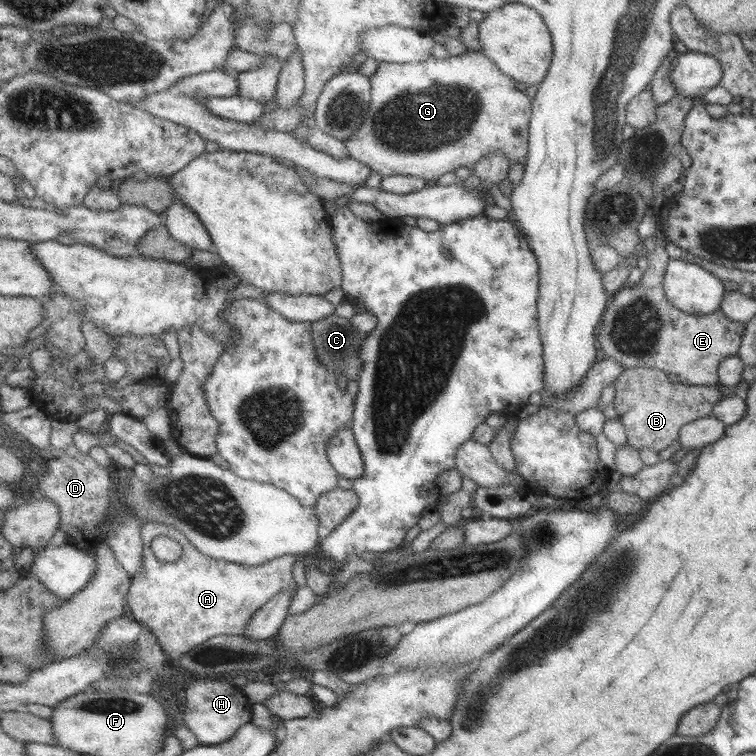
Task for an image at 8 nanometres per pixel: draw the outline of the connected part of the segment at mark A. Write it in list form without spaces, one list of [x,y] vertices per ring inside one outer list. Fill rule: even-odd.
[[[151,521],[142,526],[142,539],[144,542],[143,554],[145,558],[145,568],[143,574],[132,578],[133,584],[129,588],[128,594],[128,614],[130,617],[147,626],[159,638],[159,643],[166,654],[178,660],[178,658],[207,643],[207,640],[214,639],[218,635],[242,635],[247,632],[250,620],[261,608],[266,607],[271,600],[274,600],[281,592],[295,589],[297,582],[294,578],[294,569],[299,556],[283,556],[271,560],[270,563],[257,567],[246,566],[227,562],[227,560],[215,560],[212,556],[203,554],[186,536],[183,536],[176,526],[161,524]],[[157,536],[170,536],[183,547],[182,557],[173,563],[163,563],[153,552],[152,542]]]

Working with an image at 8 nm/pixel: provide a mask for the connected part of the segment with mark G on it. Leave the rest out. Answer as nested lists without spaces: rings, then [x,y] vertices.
[[[467,51],[465,54],[459,56],[432,57],[421,62],[407,64],[378,62],[376,72],[370,78],[371,83],[373,83],[373,92],[369,115],[366,117],[361,129],[359,129],[359,133],[347,140],[346,144],[353,159],[367,164],[367,166],[382,177],[393,175],[413,176],[415,178],[422,178],[428,183],[433,183],[441,174],[445,174],[445,172],[453,172],[455,169],[461,167],[472,169],[481,158],[489,153],[501,153],[503,157],[507,158],[509,165],[515,163],[524,165],[525,157],[527,157],[528,124],[530,120],[529,98],[527,98],[524,92],[517,90],[515,88],[516,82],[510,76],[503,74],[483,53]]]

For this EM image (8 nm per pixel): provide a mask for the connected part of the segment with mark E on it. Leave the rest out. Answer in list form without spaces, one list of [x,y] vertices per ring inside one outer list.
[[[673,155],[655,169],[653,179],[654,197],[649,208],[656,218],[654,238],[656,244],[651,253],[645,253],[647,268],[635,284],[621,287],[603,309],[601,328],[597,332],[597,347],[606,358],[618,362],[621,370],[627,368],[651,368],[674,374],[678,382],[687,385],[718,384],[717,370],[721,360],[735,355],[739,350],[744,325],[729,320],[720,309],[705,315],[687,314],[677,310],[664,295],[662,278],[668,263],[663,247],[668,242],[663,235],[670,200],[662,190],[673,181],[682,178],[684,168]]]

